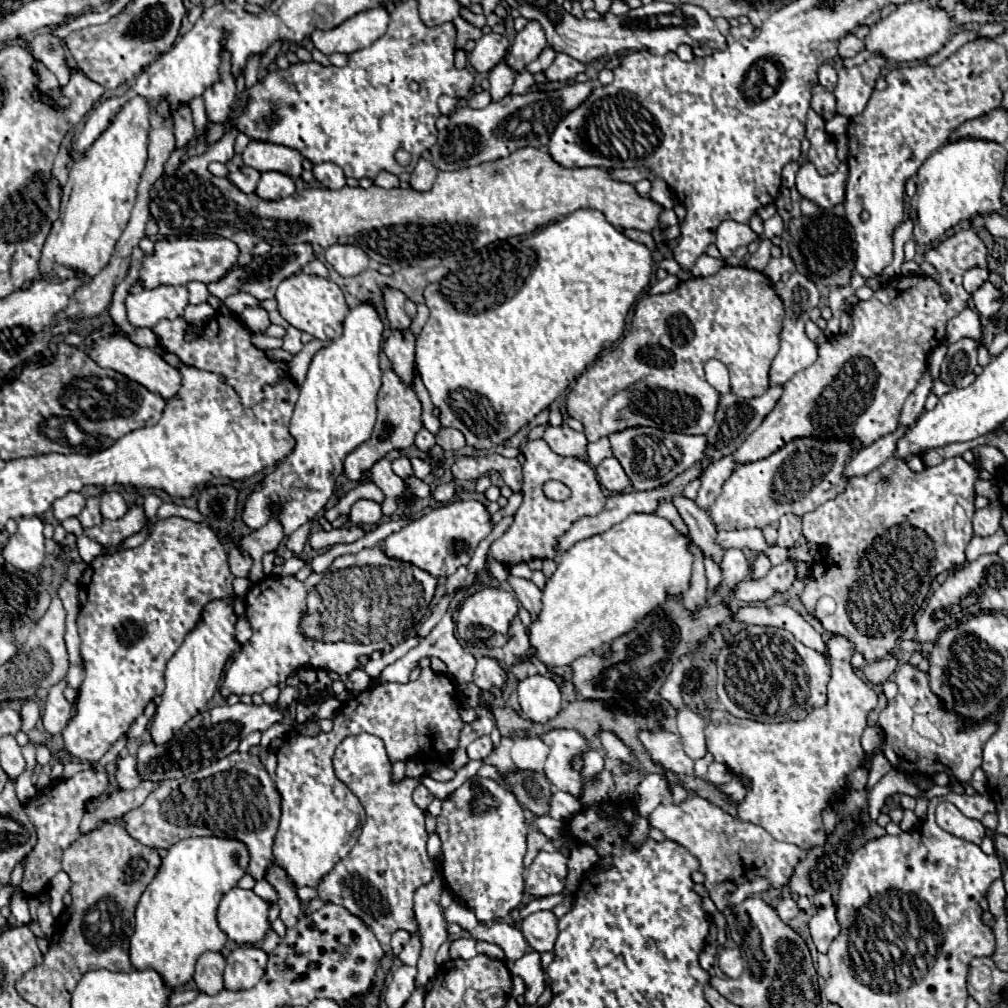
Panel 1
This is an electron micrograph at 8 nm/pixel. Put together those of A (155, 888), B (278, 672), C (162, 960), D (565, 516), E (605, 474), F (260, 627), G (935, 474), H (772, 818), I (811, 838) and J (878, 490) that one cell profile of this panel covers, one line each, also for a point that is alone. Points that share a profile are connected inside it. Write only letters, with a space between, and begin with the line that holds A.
A C
B F
D
E
G J
H I

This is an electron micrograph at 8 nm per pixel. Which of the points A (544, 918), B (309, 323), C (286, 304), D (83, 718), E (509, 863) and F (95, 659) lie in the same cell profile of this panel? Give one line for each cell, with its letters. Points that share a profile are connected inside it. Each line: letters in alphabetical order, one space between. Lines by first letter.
A
B C
D F
E

